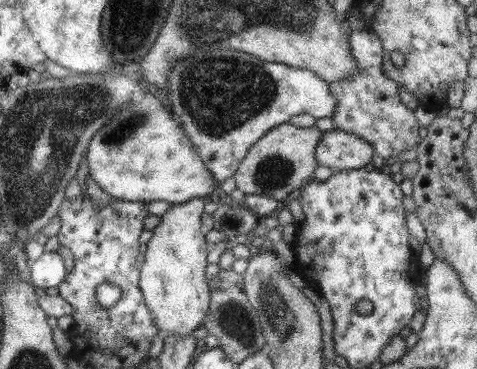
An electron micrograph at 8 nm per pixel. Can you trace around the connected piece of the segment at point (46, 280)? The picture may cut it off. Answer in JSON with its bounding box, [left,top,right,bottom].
[30,251,67,288]

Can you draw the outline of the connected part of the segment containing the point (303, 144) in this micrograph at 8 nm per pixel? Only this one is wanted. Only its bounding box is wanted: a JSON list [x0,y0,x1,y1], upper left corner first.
[234,123,322,204]

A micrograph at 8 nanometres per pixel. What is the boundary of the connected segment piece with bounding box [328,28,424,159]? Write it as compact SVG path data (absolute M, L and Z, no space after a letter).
M370 29L353 30L348 38L352 57L356 61L356 72L340 82L330 82L330 93L336 99L336 110L332 119L336 128L358 135L372 145L373 152L384 159L414 149L421 142L421 130L414 111L400 100L397 82L388 78L382 70L384 51L382 41Z

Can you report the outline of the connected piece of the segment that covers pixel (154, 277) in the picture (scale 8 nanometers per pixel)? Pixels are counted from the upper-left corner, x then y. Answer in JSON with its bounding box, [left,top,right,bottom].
[139,199,210,339]

